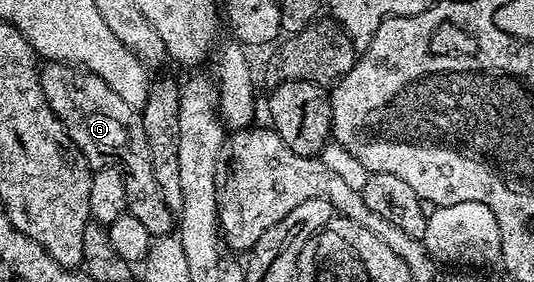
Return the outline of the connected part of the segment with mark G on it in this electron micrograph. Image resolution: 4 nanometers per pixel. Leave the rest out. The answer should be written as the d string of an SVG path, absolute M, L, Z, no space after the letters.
M51 61L41 66L40 76L48 107L52 107L72 143L84 155L87 165L91 170L120 171L120 179L124 179L124 192L128 195L126 212L140 219L140 224L149 231L151 238L167 236L175 228L176 217L168 211L168 203L164 203L160 196L160 187L156 187L156 178L152 175L152 155L148 155L148 139L144 139L141 112L124 103L124 99L120 99L120 95L116 95L116 91L112 91L95 73L85 72L72 65L64 65L61 61Z

